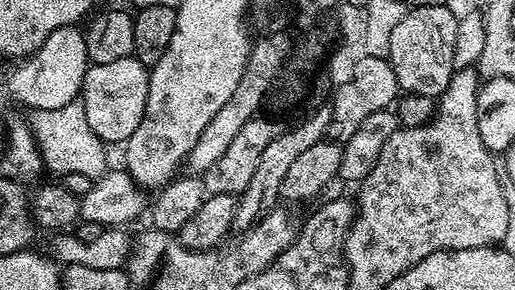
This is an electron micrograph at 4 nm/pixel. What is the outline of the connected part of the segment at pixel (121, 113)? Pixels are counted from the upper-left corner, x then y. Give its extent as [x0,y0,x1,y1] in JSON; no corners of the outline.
[80,56,149,144]

